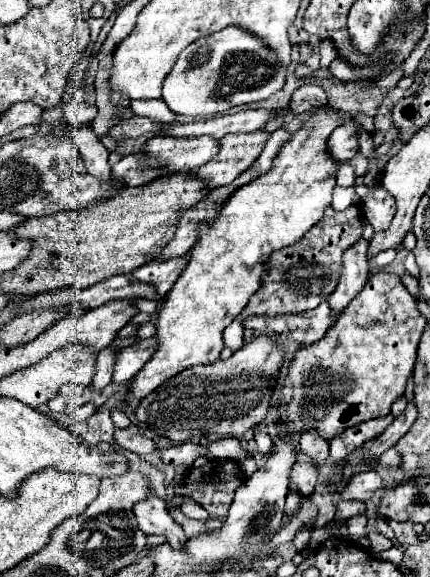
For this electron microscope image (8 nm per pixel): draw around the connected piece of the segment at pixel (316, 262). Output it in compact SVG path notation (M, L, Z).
M349 206L343 212L337 212L333 208L325 210L325 216L321 218L323 224L313 226L295 246L289 246L287 250L279 250L279 254L271 256L271 270L265 276L265 284L259 292L251 296L251 302L243 308L243 314L235 318L235 322L225 330L225 346L231 350L239 350L243 344L239 344L239 336L243 336L243 320L249 316L277 316L277 314L291 314L291 312L305 312L311 308L317 308L339 284L341 266L343 266L343 252L351 248L355 242L363 238L363 212L361 208Z

